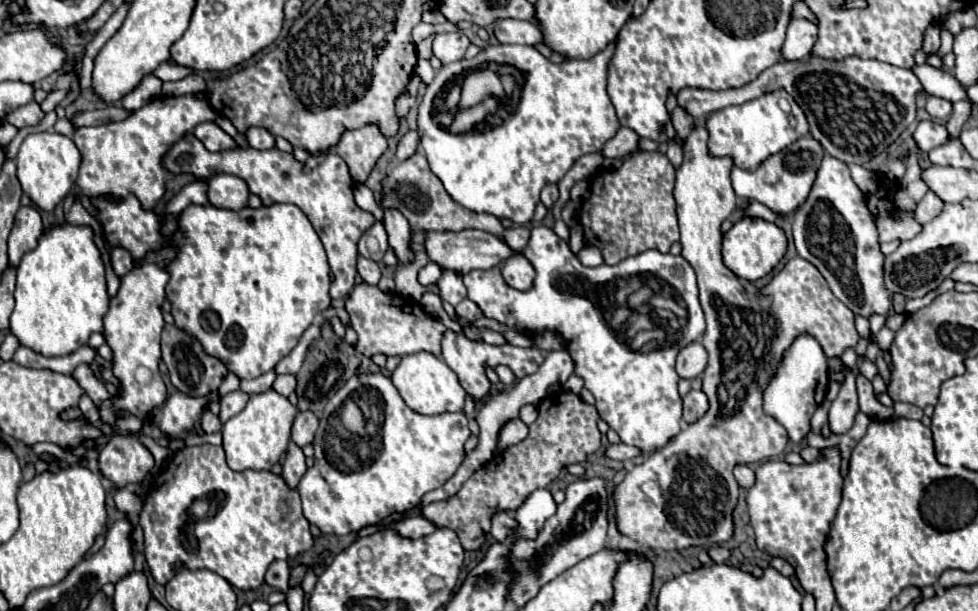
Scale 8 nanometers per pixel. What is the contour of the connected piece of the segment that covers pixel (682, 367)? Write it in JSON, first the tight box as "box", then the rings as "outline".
{"box":[676,342,706,378],"outline":[[[692,342],[686,348],[680,350],[678,358],[676,358],[676,372],[680,378],[696,378],[702,376],[702,372],[706,370],[706,350],[700,342]]]}

